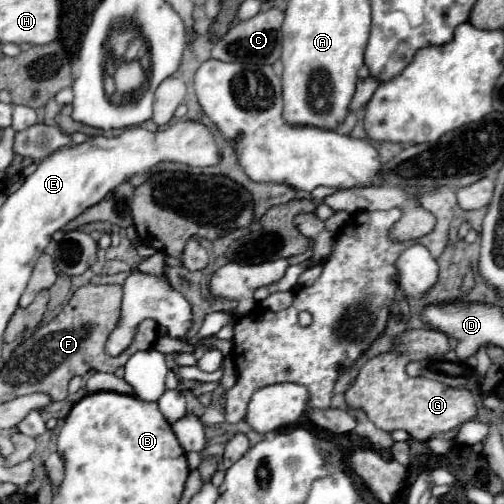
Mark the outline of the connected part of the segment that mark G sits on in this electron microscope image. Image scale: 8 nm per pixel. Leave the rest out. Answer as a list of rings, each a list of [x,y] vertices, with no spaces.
[[[405,329],[395,337],[391,351],[369,359],[359,369],[353,385],[345,391],[347,407],[363,409],[367,417],[383,431],[403,429],[419,441],[447,433],[457,425],[473,419],[477,415],[477,401],[471,389],[449,387],[427,377],[409,377],[405,371],[407,363],[417,359],[441,359],[449,349],[449,339],[439,331]]]

